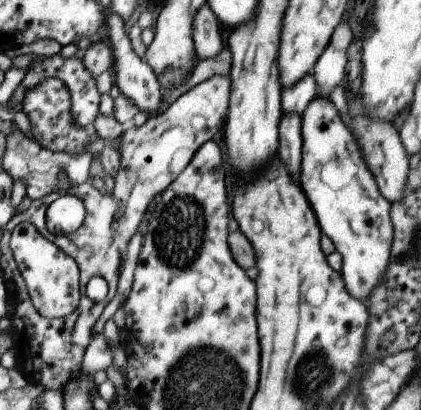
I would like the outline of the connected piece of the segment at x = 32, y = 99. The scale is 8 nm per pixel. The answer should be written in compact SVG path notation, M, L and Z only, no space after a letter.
M51 77L38 82L32 89L27 89L21 103L21 111L28 116L34 140L40 146L53 152L66 152L73 156L86 153L90 144L90 128L75 124L71 112L71 93L66 84L57 77Z

